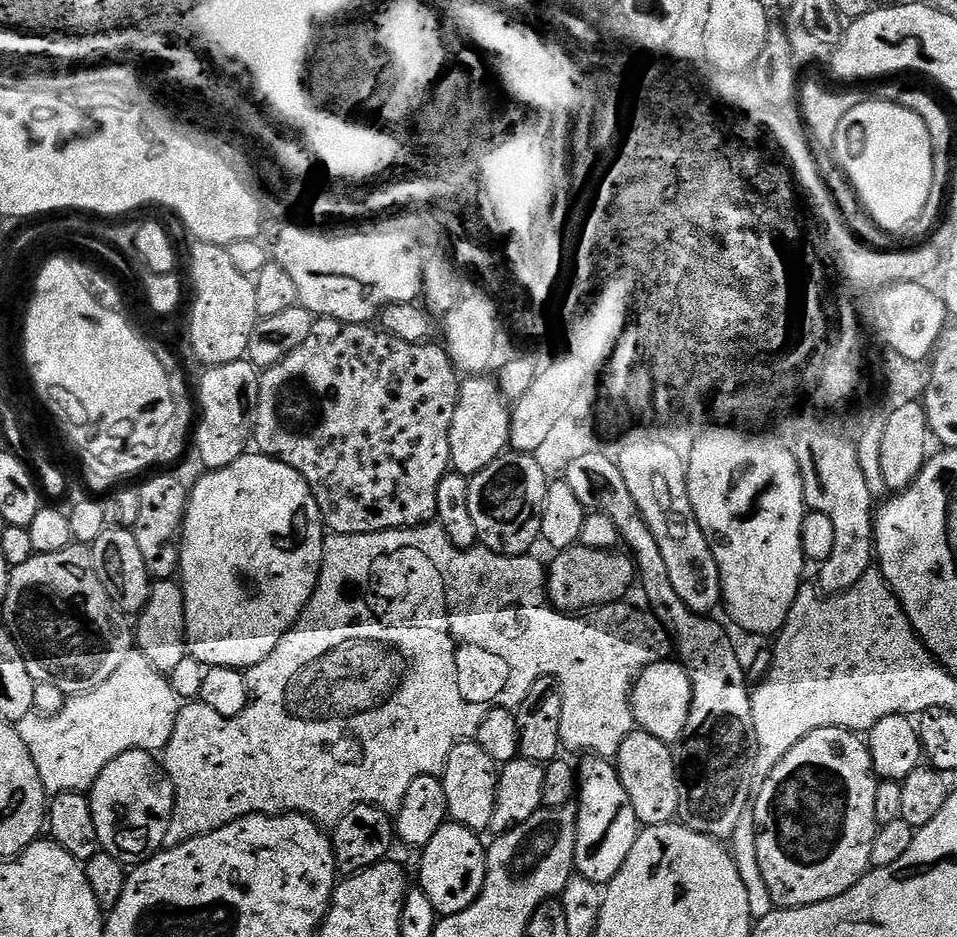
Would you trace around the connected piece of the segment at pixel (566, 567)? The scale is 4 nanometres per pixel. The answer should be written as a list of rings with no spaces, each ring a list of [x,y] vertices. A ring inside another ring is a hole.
[[[573,546],[555,553],[547,565],[548,599],[559,612],[584,614],[589,610],[614,604],[625,599],[624,595],[637,583],[636,562],[624,550],[599,552],[597,548]]]

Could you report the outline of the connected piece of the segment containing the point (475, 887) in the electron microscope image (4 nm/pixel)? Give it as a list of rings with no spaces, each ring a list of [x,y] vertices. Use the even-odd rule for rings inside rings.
[[[445,822],[419,853],[420,880],[418,886],[434,902],[434,910],[441,916],[453,916],[466,910],[484,888],[488,873],[486,844],[477,833],[455,822]]]

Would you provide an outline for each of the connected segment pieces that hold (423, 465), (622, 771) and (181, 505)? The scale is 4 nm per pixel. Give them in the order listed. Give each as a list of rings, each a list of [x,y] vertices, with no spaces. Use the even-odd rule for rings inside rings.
[[[317,319],[310,330],[310,338],[302,342],[282,362],[263,369],[260,372],[260,385],[256,399],[256,415],[252,425],[252,435],[261,453],[280,460],[286,466],[298,470],[302,478],[310,486],[314,498],[320,507],[320,517],[324,519],[324,527],[329,533],[337,536],[350,534],[370,534],[371,532],[392,532],[395,528],[419,528],[421,524],[431,524],[436,520],[436,507],[438,506],[438,482],[447,476],[451,464],[450,428],[454,419],[455,407],[458,398],[461,377],[455,365],[448,356],[448,349],[436,342],[411,344],[392,333],[381,330],[379,327],[368,324],[347,324],[341,320]],[[309,396],[312,405],[309,406],[308,421],[304,424],[304,399]]]
[[[633,730],[622,742],[614,763],[641,825],[670,824],[677,819],[676,811],[682,808],[682,789],[676,758],[669,745],[658,742],[654,734]]]
[[[156,476],[139,485],[139,513],[135,526],[138,550],[146,562],[146,570],[153,581],[171,580],[180,566],[179,539],[184,527],[184,515],[188,509],[189,489],[176,476]]]

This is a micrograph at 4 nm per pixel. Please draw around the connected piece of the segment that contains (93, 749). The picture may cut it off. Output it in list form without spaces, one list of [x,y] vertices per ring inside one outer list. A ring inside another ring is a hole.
[[[134,650],[102,686],[94,686],[81,696],[67,697],[61,712],[53,716],[42,716],[36,711],[26,714],[26,718],[18,722],[18,727],[22,742],[26,742],[26,750],[30,750],[30,758],[34,758],[34,766],[38,766],[38,778],[42,778],[45,793],[53,797],[64,792],[84,794],[98,782],[98,774],[102,774],[114,758],[139,748],[153,754],[163,753],[170,742],[170,734],[174,734],[181,707],[182,700],[172,689],[169,677],[150,666],[143,654]]]

